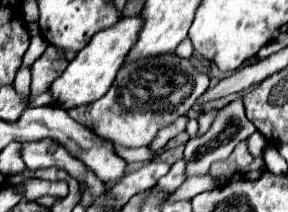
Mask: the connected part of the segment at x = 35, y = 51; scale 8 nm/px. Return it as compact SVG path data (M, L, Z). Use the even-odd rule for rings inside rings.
M41 35L31 37L30 45L25 55L22 58L21 67L32 65L46 50L48 42Z

